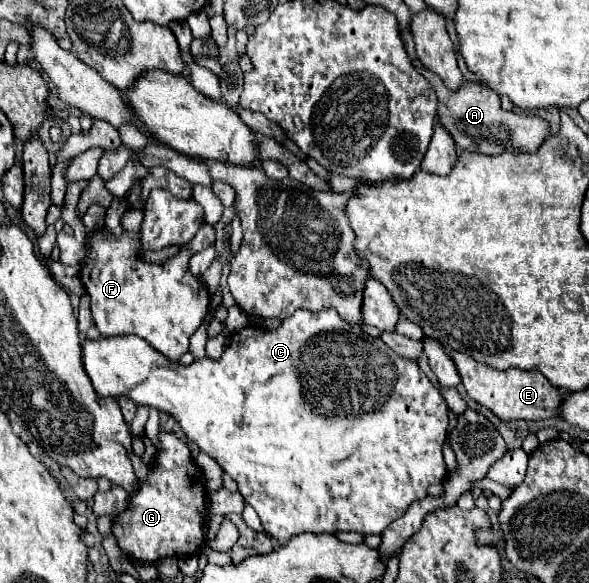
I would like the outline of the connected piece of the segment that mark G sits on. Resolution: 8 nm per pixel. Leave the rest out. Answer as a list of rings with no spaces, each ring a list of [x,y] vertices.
[[[159,432],[159,442],[163,452],[157,454],[147,480],[131,496],[129,508],[113,520],[113,534],[119,548],[131,558],[151,564],[167,556],[197,554],[203,544],[203,520],[207,514],[203,478],[191,460],[189,446],[167,432]]]

